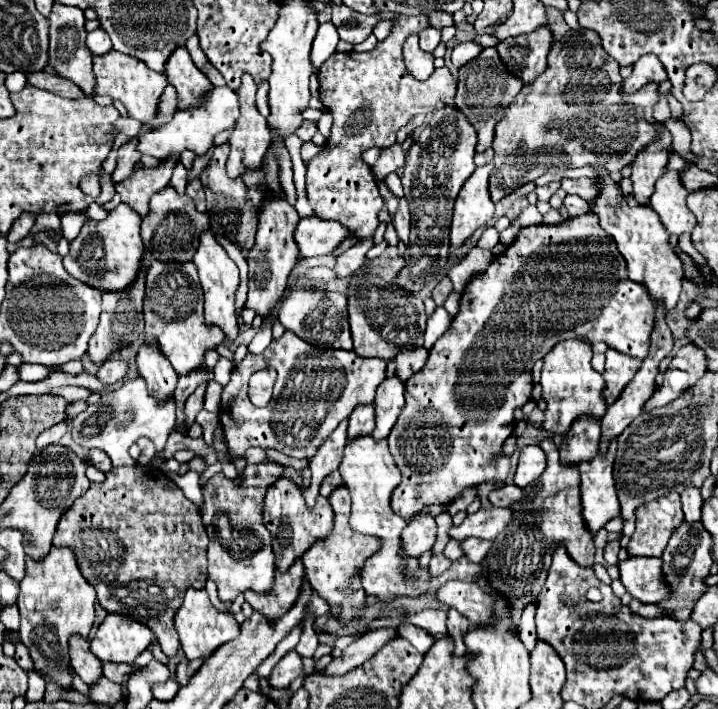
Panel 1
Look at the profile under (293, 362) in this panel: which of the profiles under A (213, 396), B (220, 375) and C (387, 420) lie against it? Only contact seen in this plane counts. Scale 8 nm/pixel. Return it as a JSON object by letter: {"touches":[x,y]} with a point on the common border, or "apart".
{"A":{"touches":[220,399]},"B":{"touches":[230,376]},"C":{"touches":[376,390]}}

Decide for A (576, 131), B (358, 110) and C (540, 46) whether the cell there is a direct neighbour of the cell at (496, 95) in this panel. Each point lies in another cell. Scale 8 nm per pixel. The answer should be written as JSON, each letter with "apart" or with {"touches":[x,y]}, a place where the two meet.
{"A":{"touches":[504,115]},"B":{"touches":[455,92]},"C":{"touches":[506,67]}}

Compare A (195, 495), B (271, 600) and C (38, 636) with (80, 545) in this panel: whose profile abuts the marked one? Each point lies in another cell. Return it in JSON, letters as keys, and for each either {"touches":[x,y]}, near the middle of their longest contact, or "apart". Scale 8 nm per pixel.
{"A":{"touches":[182,491]},"B":"apart","C":{"touches":[78,568]}}

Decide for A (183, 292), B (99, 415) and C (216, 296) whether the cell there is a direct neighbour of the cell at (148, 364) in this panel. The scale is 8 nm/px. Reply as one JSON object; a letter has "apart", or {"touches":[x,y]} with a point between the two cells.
{"A":{"touches":[164,357]},"B":{"touches":[151,394]},"C":"apart"}

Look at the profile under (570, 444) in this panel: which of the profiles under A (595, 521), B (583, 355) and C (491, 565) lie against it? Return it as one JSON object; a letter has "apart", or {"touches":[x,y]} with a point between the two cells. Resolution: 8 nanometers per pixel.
{"A":{"touches":[590,461]},"B":{"touches":[580,418]},"C":{"touches":[562,463]}}

